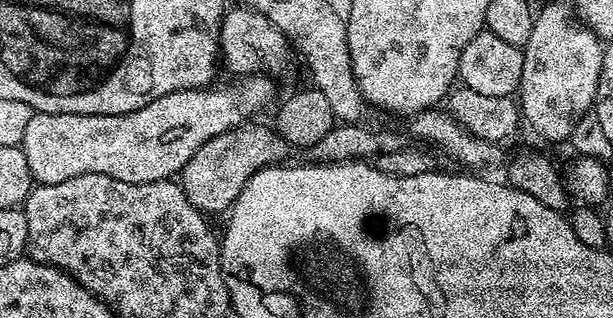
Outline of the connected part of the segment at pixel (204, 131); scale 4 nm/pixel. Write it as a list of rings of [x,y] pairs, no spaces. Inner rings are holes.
[[[257,74],[246,76],[239,81],[237,88],[187,88],[162,98],[154,98],[137,112],[128,112],[125,116],[83,116],[82,114],[50,114],[33,112],[30,122],[24,128],[22,142],[26,162],[30,165],[30,174],[36,184],[66,182],[66,178],[78,178],[78,174],[106,174],[118,178],[118,182],[158,182],[171,180],[194,158],[194,154],[210,138],[226,134],[226,130],[238,128],[249,123],[272,100],[276,88],[273,77]]]

